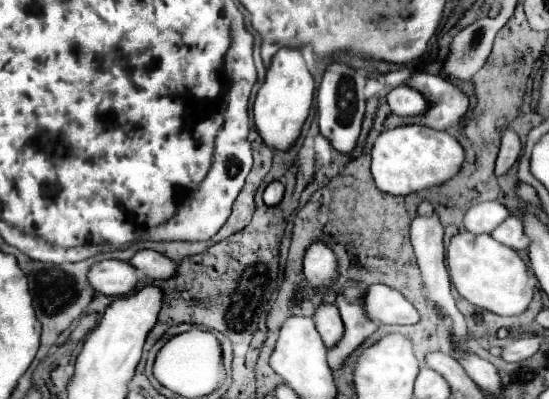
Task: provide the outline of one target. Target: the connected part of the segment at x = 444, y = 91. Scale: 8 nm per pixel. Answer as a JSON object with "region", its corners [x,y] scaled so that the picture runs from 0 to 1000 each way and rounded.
{"region":[[[763,180],[741,201],[741,216],[760,221],[774,241],[774,251],[781,256],[781,286],[774,286],[774,296],[709,291],[701,306],[709,321],[730,306],[730,311],[774,311],[789,326],[807,326],[811,316],[836,306],[854,281],[854,241],[803,190]]]}

